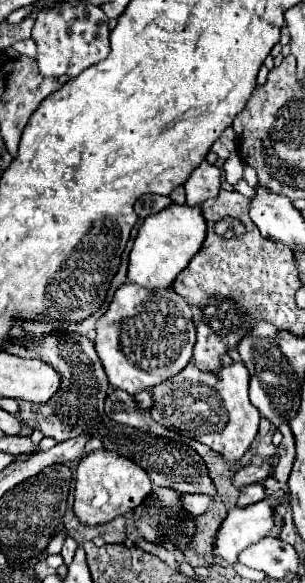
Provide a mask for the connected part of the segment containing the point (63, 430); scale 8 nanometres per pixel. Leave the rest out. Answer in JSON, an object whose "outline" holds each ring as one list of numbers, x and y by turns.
{"outline":[[45,336,39,340,29,340,27,348,37,348,43,362,53,366,61,374,61,388,47,404,19,402,19,418,31,426,41,428,47,436,53,436,57,442,89,434,103,440,103,450,117,452,125,458,133,458,151,478,155,486,165,486,181,494,209,494,215,496,215,486,207,474,205,462,195,450,183,442,173,442,169,438,157,436,153,432,139,432,131,426,121,426,103,414,105,390,109,388,105,370,95,352,95,346,85,336]]}

